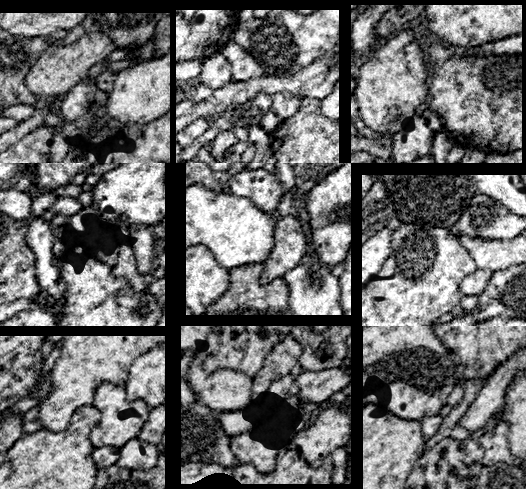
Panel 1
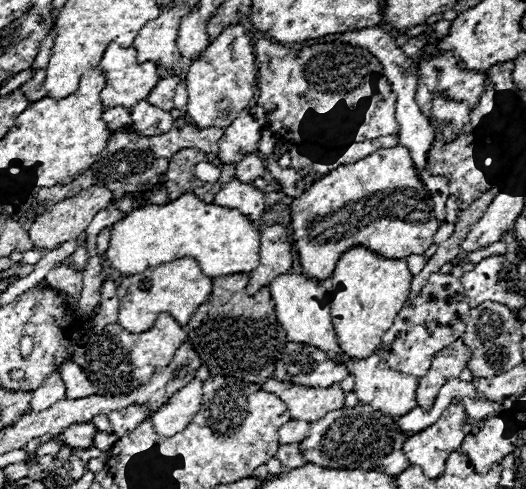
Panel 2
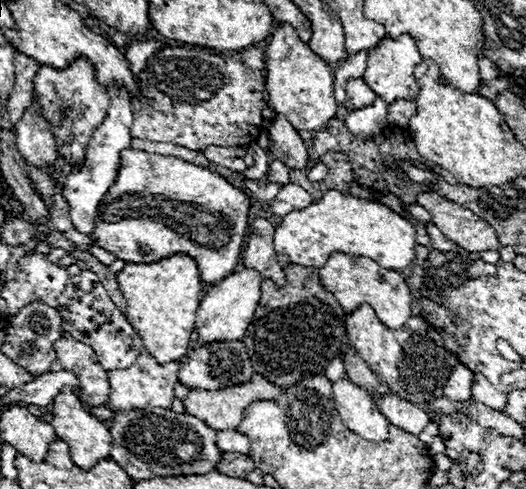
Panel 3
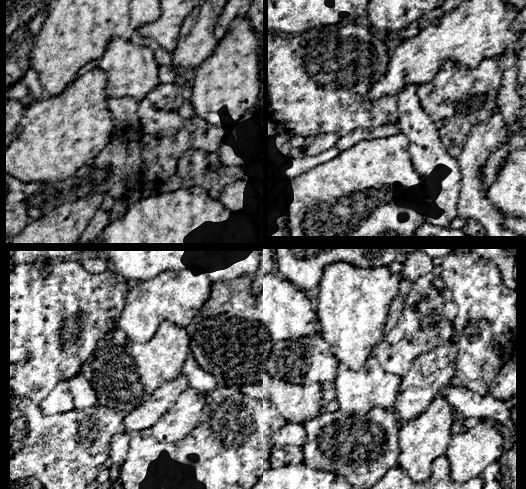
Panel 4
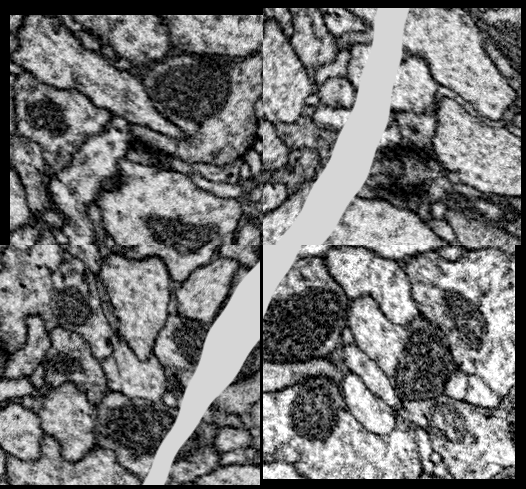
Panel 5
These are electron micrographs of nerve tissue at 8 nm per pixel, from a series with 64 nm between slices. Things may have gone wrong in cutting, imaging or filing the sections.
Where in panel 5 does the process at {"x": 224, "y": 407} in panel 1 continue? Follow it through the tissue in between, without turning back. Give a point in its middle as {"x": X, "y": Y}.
{"x": 127, "y": 375}

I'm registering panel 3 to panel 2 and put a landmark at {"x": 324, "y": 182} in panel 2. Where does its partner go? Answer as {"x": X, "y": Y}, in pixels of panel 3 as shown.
{"x": 213, "y": 183}

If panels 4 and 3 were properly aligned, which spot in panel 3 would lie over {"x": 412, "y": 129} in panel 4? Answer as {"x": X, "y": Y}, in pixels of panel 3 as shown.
{"x": 118, "y": 142}

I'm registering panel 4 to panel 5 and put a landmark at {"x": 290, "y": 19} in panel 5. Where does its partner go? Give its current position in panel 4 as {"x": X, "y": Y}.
{"x": 216, "y": 22}

